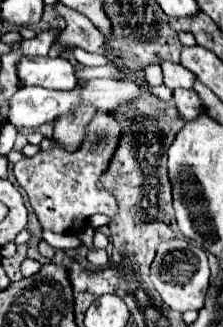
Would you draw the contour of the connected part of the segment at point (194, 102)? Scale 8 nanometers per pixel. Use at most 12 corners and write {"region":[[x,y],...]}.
{"region":[[178,88],[172,98],[178,116],[192,120],[202,102],[195,90]]}

